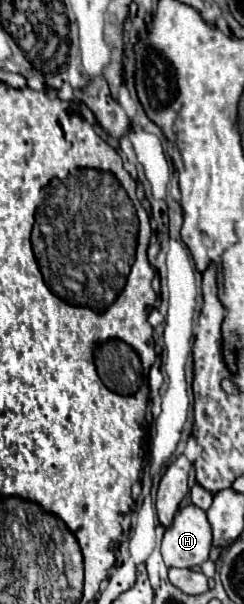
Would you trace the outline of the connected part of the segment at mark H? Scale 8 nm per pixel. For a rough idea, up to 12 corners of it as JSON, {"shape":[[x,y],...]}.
{"shape":[[196,505],[182,507],[162,539],[168,567],[210,557],[212,529]]}

